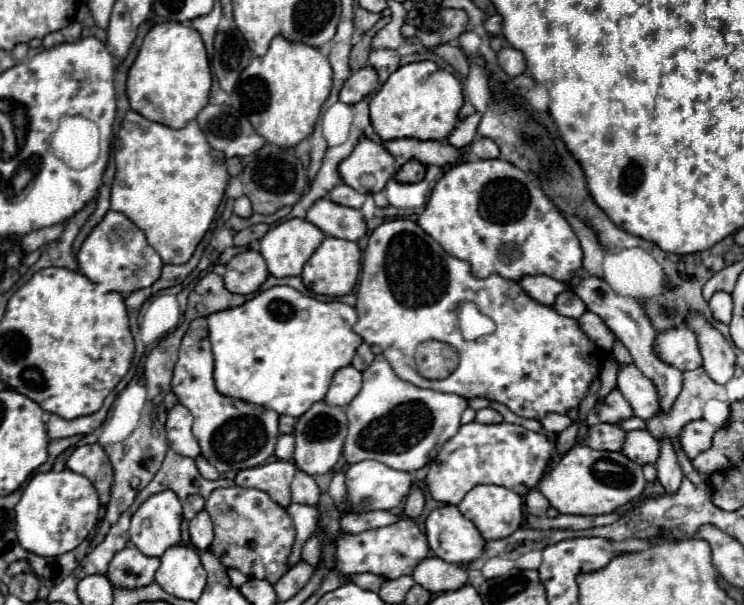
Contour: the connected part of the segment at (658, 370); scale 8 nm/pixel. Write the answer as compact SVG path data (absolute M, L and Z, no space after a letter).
M586 277L582 279L574 293L586 303L588 311L596 313L602 317L602 321L610 327L610 331L628 347L630 355L632 355L632 361L634 365L654 383L656 391L658 391L658 399L660 399L660 413L668 413L672 409L672 403L676 401L676 397L680 395L682 391L682 373L676 369L676 367L670 367L666 363L662 363L654 351L652 351L652 345L654 345L654 339L656 339L656 331L650 323L650 319L646 317L644 309L640 307L640 303L632 297L620 297L616 295L606 281L598 279L598 277Z

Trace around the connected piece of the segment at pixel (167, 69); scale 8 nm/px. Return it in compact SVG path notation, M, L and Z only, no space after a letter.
M166 21L146 33L138 57L128 71L126 93L134 111L156 123L180 129L208 105L210 85L212 73L200 33L178 21Z

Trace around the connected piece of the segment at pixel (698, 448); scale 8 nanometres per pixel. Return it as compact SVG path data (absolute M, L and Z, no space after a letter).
M704 419L688 423L688 425L684 427L682 439L680 439L684 453L686 453L690 459L696 459L702 451L710 449L712 437L714 437L716 431L718 431L718 429L716 429L714 425L710 425L708 421L704 421Z

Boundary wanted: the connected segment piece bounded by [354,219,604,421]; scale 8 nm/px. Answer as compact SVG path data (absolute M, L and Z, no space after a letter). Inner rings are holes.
M410 219L386 221L370 233L356 297L358 323L354 325L354 331L368 345L378 345L382 349L382 355L390 361L400 379L416 387L440 393L456 393L464 399L486 397L490 401L506 405L520 417L540 421L546 413L566 413L568 409L578 409L590 387L590 381L600 373L600 367L604 363L604 353L598 353L598 347L582 333L576 319L562 317L552 307L536 303L522 291L520 283L516 281L508 281L500 275L490 275L486 279L472 277L470 265L466 261L448 255L418 223ZM466 301L476 303L480 313L488 315L496 323L494 333L478 337L474 341L462 339L458 329L458 311ZM428 339L442 339L458 351L460 363L450 377L432 381L416 371L414 351L422 341Z

